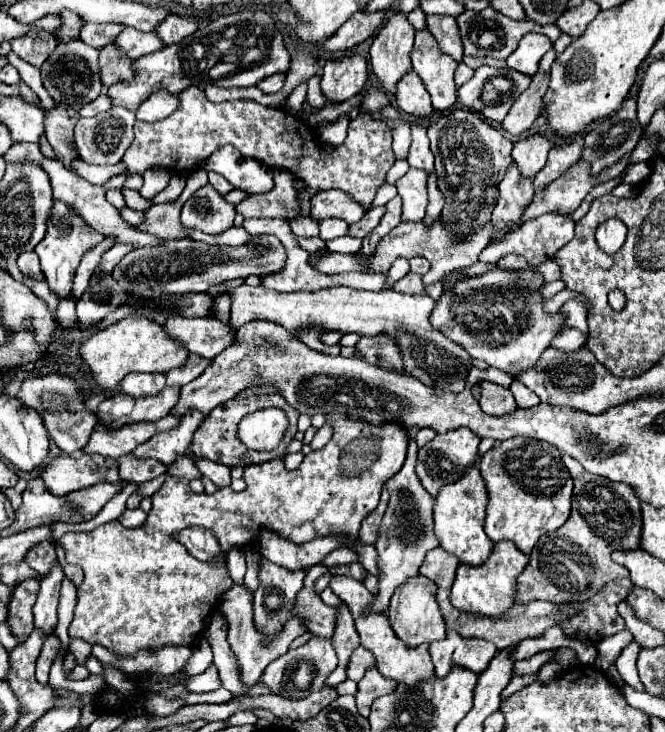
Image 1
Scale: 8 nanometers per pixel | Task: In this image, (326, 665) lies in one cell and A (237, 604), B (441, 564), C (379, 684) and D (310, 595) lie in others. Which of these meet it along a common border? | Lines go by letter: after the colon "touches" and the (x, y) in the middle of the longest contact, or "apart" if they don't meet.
A: touches (270, 663)
B: apart
C: apart
D: touches (322, 637)

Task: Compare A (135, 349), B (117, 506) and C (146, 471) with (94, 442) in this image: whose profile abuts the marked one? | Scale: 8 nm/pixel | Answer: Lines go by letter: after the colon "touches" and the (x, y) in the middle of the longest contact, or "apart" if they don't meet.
A: apart
B: apart
C: touches (123, 455)

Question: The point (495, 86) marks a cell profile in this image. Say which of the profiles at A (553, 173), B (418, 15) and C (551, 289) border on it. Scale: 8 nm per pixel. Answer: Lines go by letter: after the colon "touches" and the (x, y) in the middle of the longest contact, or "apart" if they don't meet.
A: apart
B: apart
C: apart

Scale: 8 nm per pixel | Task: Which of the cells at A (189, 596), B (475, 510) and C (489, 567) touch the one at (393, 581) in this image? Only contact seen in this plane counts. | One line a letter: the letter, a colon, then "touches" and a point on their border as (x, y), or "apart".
A: touches (402, 465)
B: touches (432, 523)
C: apart

